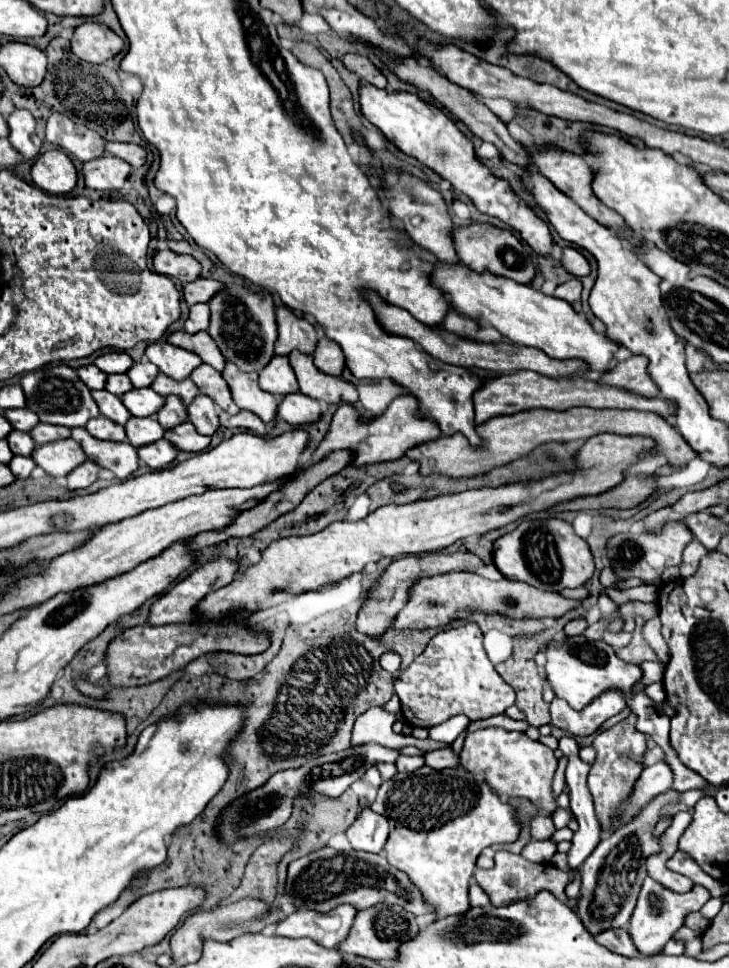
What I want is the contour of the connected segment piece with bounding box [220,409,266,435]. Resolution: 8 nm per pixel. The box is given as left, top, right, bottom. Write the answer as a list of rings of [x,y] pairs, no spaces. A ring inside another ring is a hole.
[[[242,409],[238,415],[228,415],[228,413],[220,413],[220,423],[222,427],[246,427],[254,433],[260,433],[260,435],[266,435],[266,427],[264,427],[264,421],[256,415],[256,413],[250,413],[246,409]]]

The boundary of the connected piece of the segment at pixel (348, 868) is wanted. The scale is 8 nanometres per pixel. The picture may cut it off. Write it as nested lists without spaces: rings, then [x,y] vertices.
[[[324,847],[312,855],[300,857],[288,865],[288,877],[284,893],[296,905],[296,909],[312,909],[318,913],[330,913],[338,905],[352,905],[356,911],[374,907],[378,903],[400,905],[414,915],[428,913],[428,905],[420,897],[420,891],[412,885],[406,873],[400,873],[388,861],[374,853],[364,851],[336,851]]]

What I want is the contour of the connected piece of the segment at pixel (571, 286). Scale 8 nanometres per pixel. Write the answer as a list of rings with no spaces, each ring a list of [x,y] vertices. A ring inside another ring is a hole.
[[[572,279],[572,281],[566,281],[566,283],[558,285],[556,291],[554,291],[554,297],[568,301],[574,307],[574,311],[580,311],[582,309],[580,291],[582,291],[582,281],[580,279]]]

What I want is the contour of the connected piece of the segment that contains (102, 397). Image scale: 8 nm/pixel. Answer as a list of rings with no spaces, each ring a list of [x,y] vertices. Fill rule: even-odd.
[[[106,389],[92,391],[92,397],[94,397],[94,401],[98,403],[100,413],[102,413],[104,417],[108,417],[108,419],[112,419],[112,421],[116,421],[116,423],[120,423],[120,425],[124,425],[124,421],[128,421],[130,413],[128,413],[128,409],[124,407],[124,403],[120,401],[120,397],[108,393]]]

